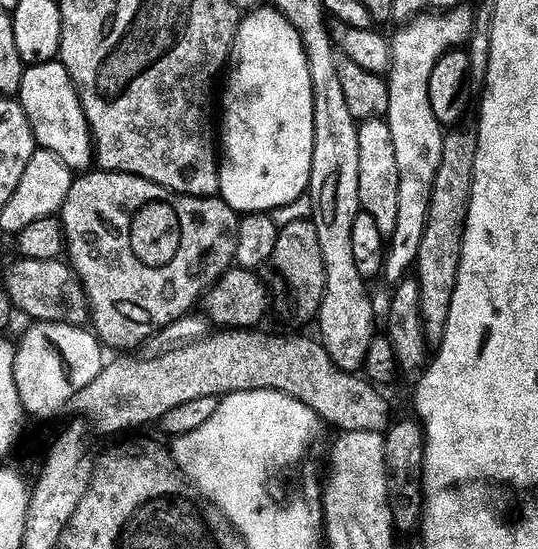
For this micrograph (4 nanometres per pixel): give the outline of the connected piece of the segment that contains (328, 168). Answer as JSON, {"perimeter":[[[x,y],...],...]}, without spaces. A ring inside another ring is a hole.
{"perimeter":[[[350,106],[332,108],[332,144],[314,142],[311,182],[308,199],[312,206],[311,221],[318,230],[322,245],[322,262],[326,266],[326,294],[318,306],[318,340],[341,371],[356,374],[363,369],[372,337],[377,335],[372,300],[364,286],[366,278],[358,274],[352,248],[354,218],[362,211],[358,194],[358,134],[360,124],[350,114]],[[332,146],[332,148],[320,148]]]}

